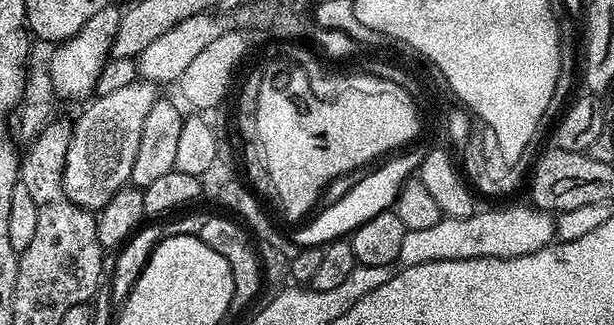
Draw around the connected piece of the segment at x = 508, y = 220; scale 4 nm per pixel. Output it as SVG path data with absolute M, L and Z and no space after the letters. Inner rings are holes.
M524 203L524 205L511 205L508 209L487 209L484 213L483 210L477 211L465 219L443 217L437 223L433 223L433 227L425 227L422 231L409 229L405 235L405 243L401 243L398 264L408 269L430 261L452 261L474 257L520 257L546 249L555 240L555 217L548 210L536 209Z

